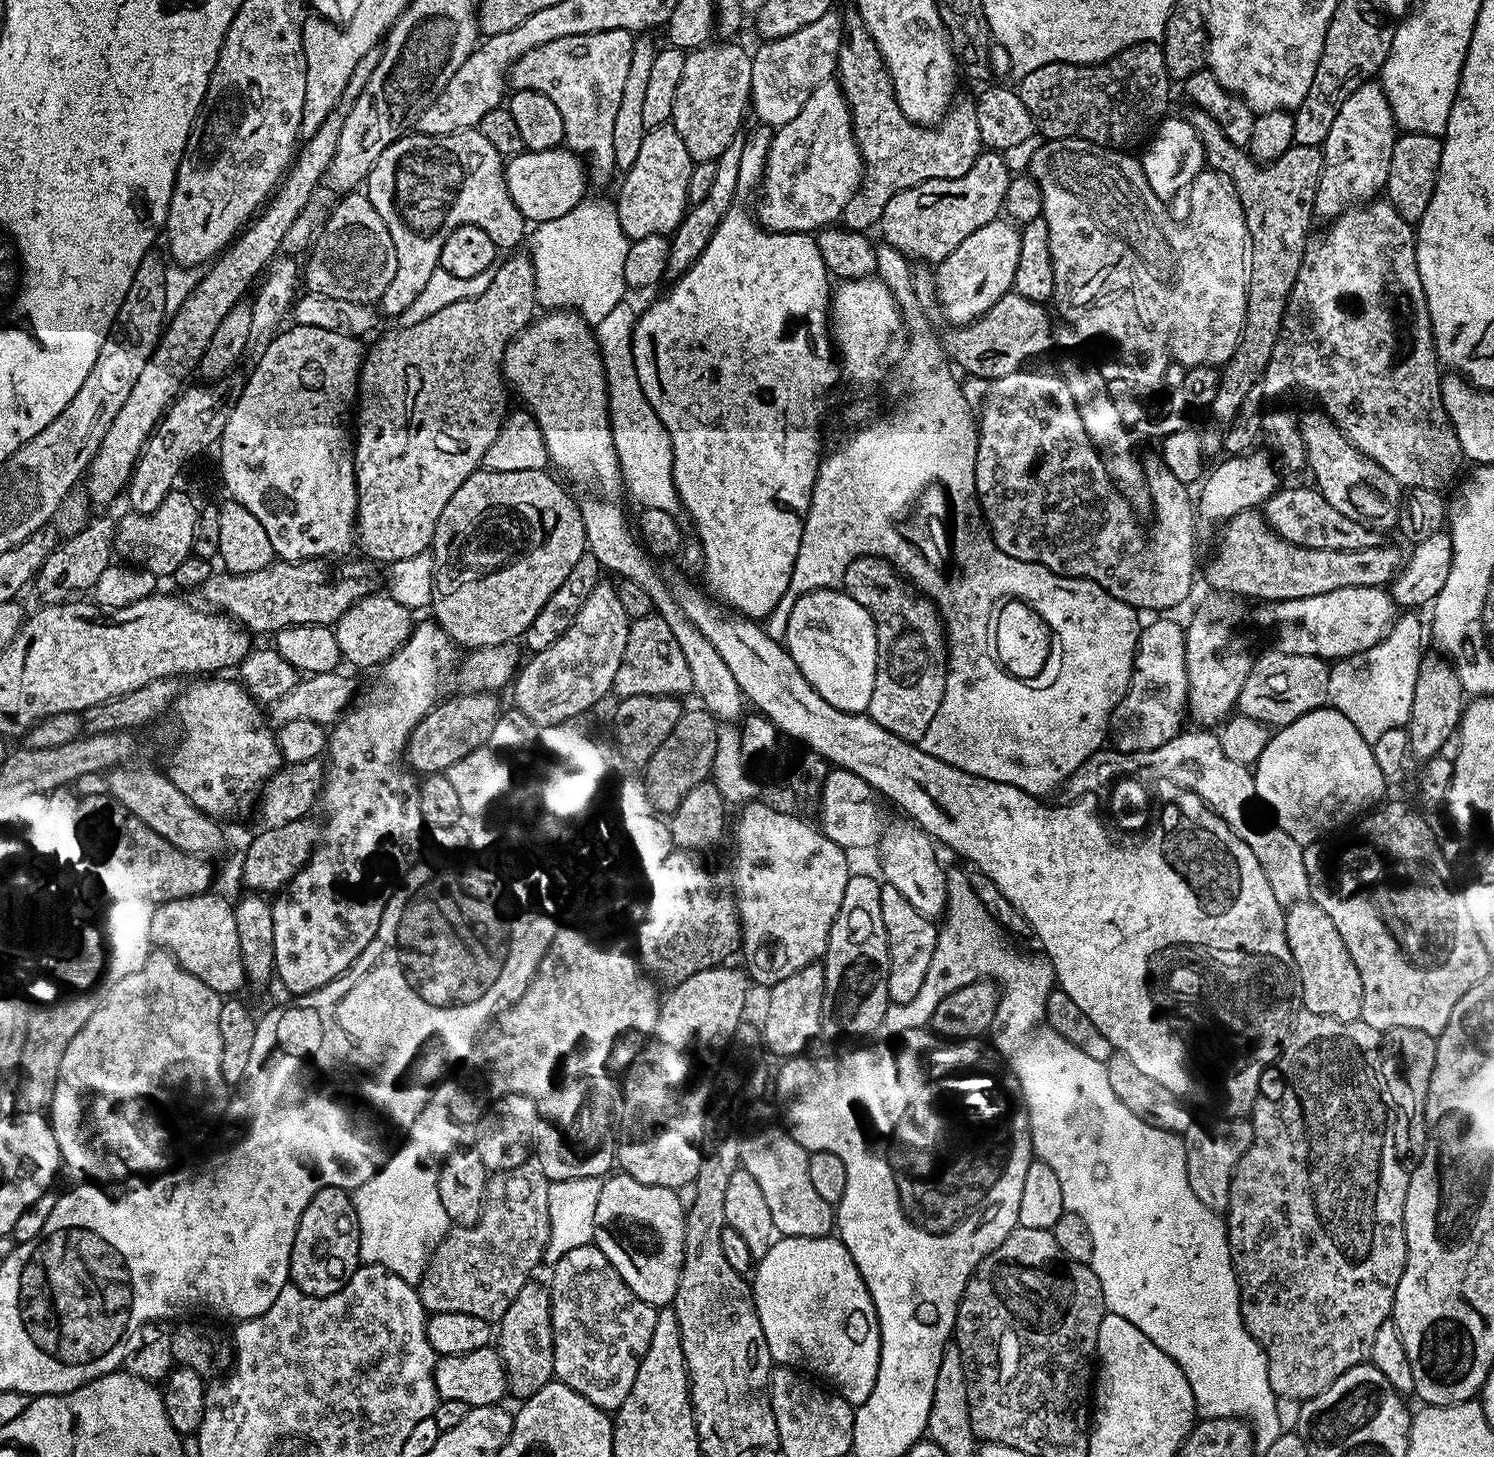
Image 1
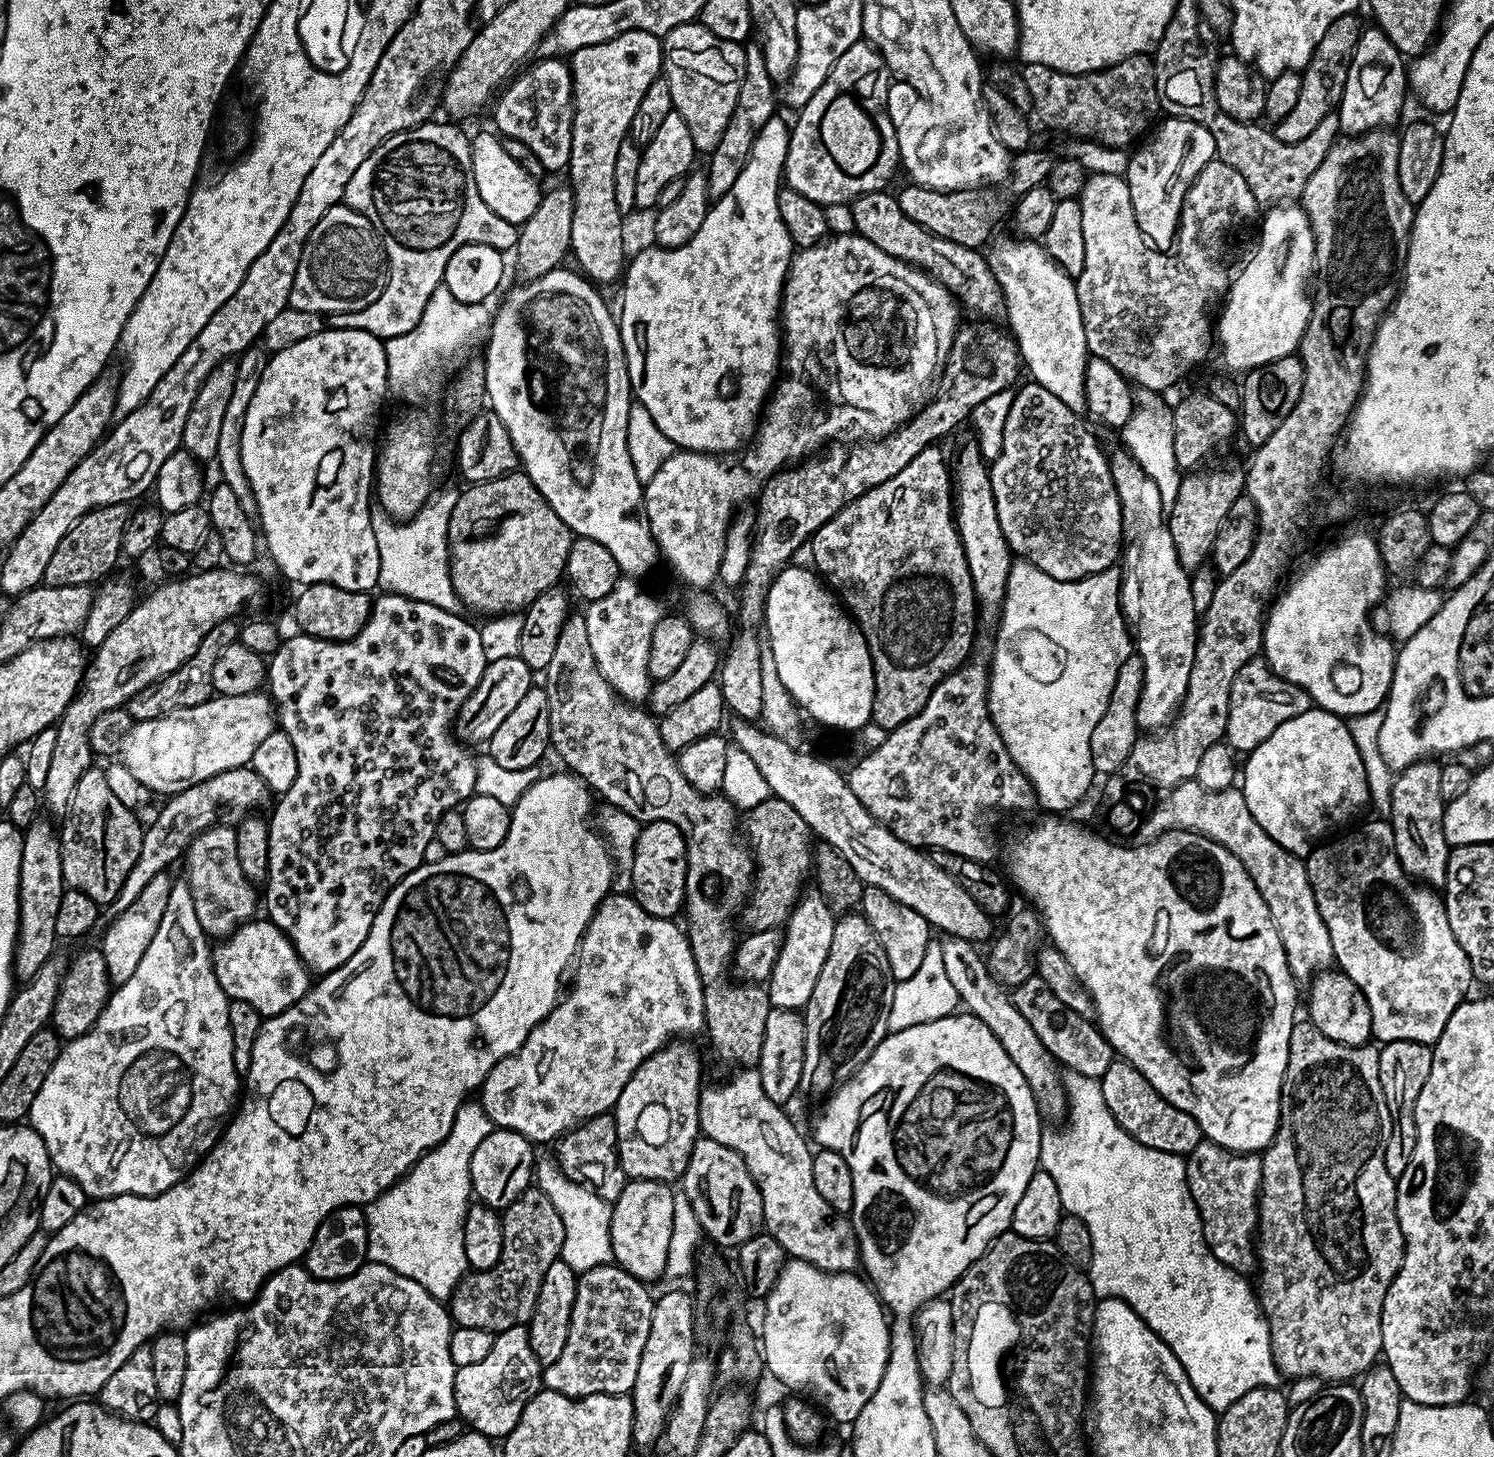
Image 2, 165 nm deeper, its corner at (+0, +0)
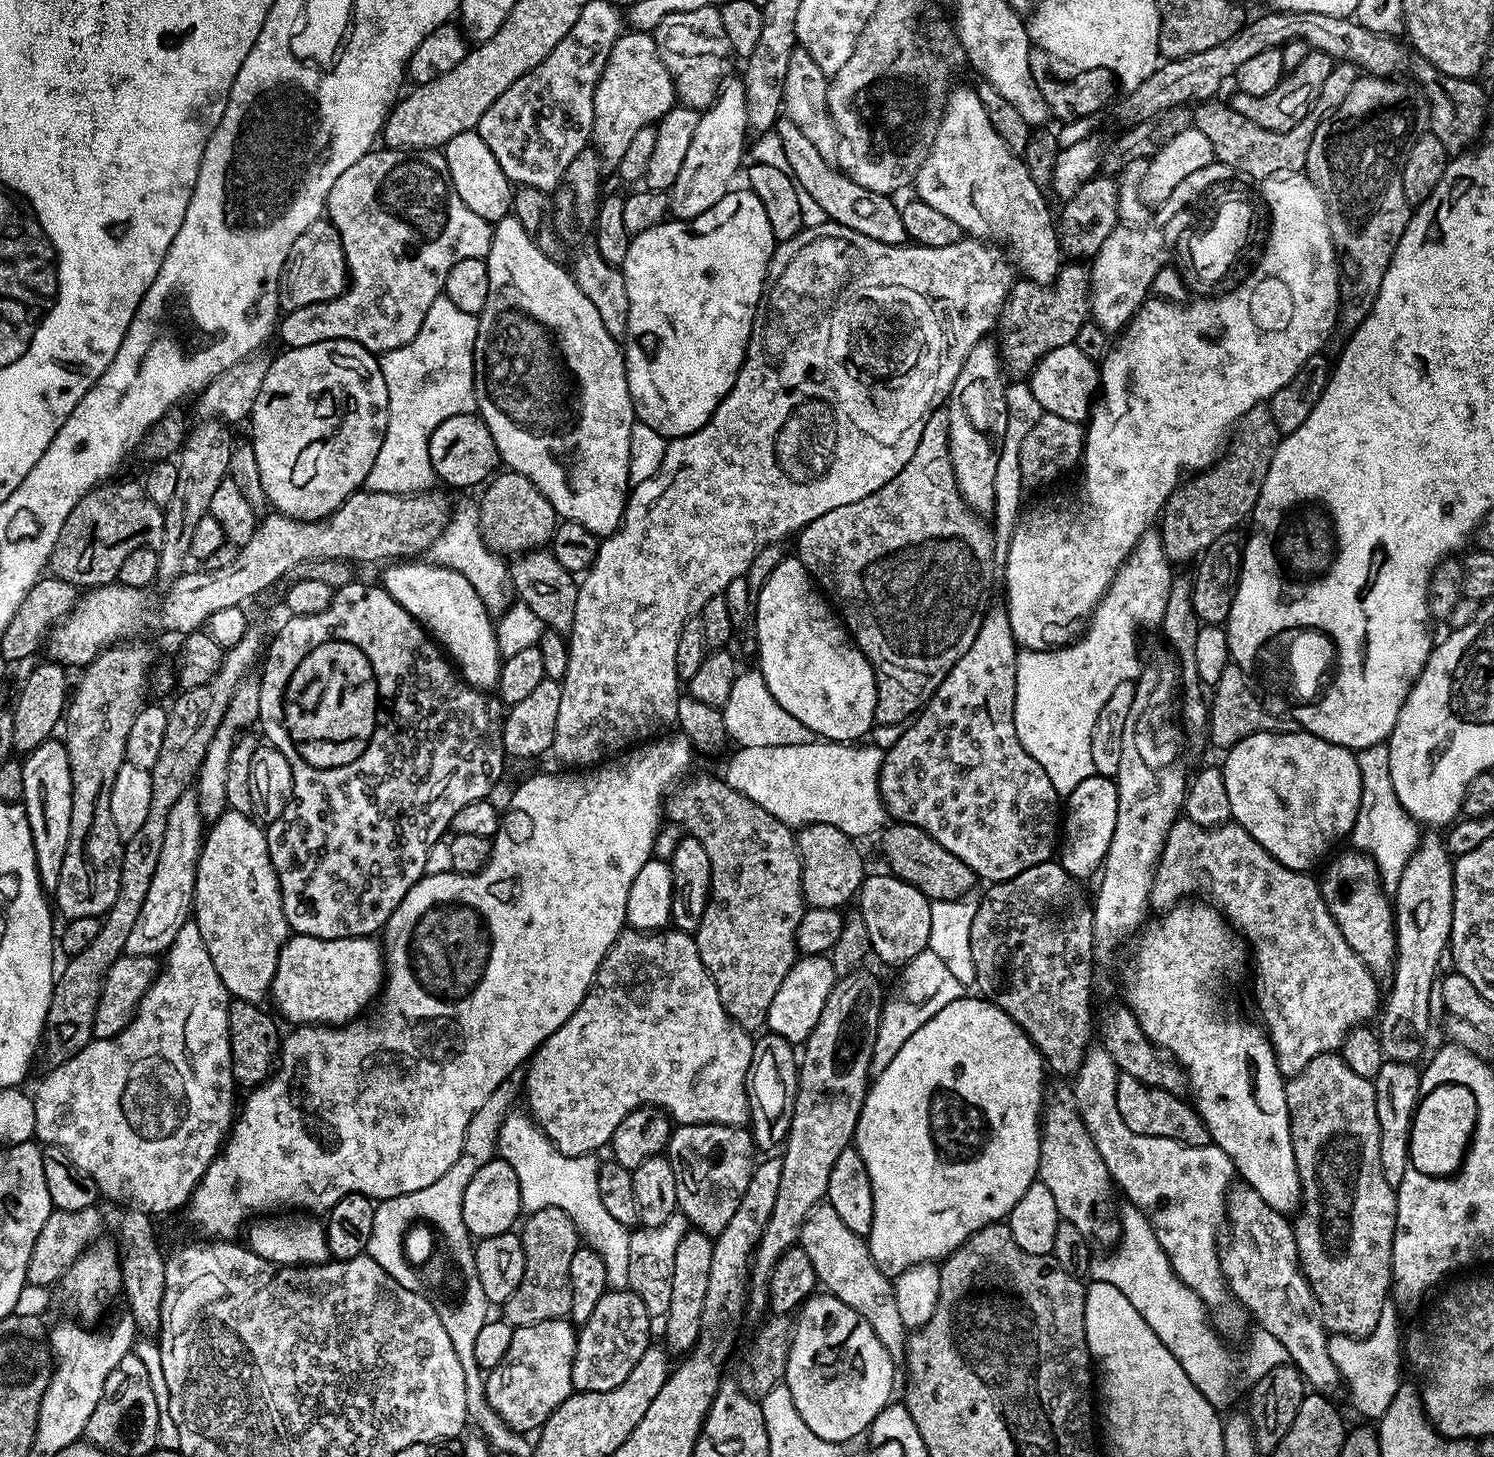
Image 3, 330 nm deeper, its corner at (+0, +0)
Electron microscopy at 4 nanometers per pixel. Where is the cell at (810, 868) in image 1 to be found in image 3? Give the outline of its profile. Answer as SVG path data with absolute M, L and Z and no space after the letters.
M801 955L783 975L784 977L781 980L779 977L776 984L774 1002L770 1002L770 1006L766 1010L766 1028L767 1031L786 1038L792 1045L800 1046L812 1033L814 1026L818 1026L818 1018L826 1006L826 998L830 998L830 990L835 986L838 977L832 961L827 955Z

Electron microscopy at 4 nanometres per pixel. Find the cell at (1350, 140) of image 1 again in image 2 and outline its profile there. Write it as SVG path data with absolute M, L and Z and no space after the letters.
M1375 26L1365 27L1354 46L1352 61L1346 74L1346 90L1342 90L1338 115L1341 133L1360 136L1376 128L1392 128L1400 120L1404 108L1404 95L1410 92L1409 65L1396 49L1394 42Z

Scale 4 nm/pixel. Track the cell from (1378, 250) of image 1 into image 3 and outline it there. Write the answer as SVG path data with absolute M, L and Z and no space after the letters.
M1357 75L1350 94L1342 98L1330 115L1314 130L1308 157L1304 163L1306 175L1315 188L1324 193L1328 208L1328 225L1332 244L1336 247L1336 262L1340 266L1340 315L1338 324L1351 334L1370 314L1374 298L1386 278L1386 270L1394 258L1394 250L1408 225L1410 205L1402 190L1402 170L1408 147L1418 135L1416 120L1428 119L1428 100L1415 83L1404 78Z

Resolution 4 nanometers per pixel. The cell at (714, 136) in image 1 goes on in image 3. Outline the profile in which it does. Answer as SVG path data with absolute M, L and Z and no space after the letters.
M719 8L686 10L682 14L666 14L654 29L658 54L676 88L681 105L707 110L716 103L722 85L729 79L733 50L722 26Z

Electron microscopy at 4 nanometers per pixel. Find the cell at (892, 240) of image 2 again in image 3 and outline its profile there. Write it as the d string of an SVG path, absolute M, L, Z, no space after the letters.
M787 118L777 120L774 129L780 139L780 151L784 154L787 171L796 186L802 186L822 210L826 210L829 221L841 224L866 238L874 238L874 242L883 244L904 244L908 240L906 230L902 226L902 214L898 204L895 204L891 195L874 190L866 190L866 186L858 186L851 175L839 172L832 160L822 158L814 145L807 140L806 134L794 126L794 122Z

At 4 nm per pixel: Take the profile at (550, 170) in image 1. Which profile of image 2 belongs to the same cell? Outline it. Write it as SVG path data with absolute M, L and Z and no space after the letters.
M480 132L471 137L472 169L474 180L478 182L478 192L482 194L486 206L490 206L490 210L494 210L500 218L506 218L506 222L517 226L525 224L540 205L541 181L528 173L527 167L507 147L500 145L502 140L499 135L489 132Z

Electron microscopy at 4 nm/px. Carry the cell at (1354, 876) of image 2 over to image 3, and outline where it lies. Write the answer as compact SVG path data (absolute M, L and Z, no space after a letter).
M1347 850L1324 872L1324 877L1319 877L1320 893L1326 902L1328 912L1334 918L1338 930L1342 932L1342 938L1350 942L1350 950L1358 954L1364 965L1374 974L1391 973L1394 968L1394 957L1396 955L1396 934L1394 931L1394 912L1390 907L1390 900L1382 887L1382 881L1377 873L1376 864L1364 852Z

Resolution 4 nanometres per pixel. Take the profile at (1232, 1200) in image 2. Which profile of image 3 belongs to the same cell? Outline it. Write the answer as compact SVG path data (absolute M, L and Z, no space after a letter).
M1236 1186L1228 1194L1226 1220L1229 1225L1232 1223L1232 1241L1220 1248L1220 1269L1232 1295L1243 1305L1249 1317L1261 1324L1260 1328L1265 1333L1272 1335L1286 1348L1289 1361L1296 1365L1296 1369L1304 1375L1311 1387L1312 1384L1316 1387L1313 1389L1328 1390L1324 1388L1334 1387L1341 1379L1341 1374L1327 1353L1329 1333L1320 1318L1320 1306L1316 1303L1308 1280L1300 1268L1300 1260L1296 1257L1296 1234L1289 1217L1274 1210L1274 1206L1266 1206L1262 1194L1253 1188Z

